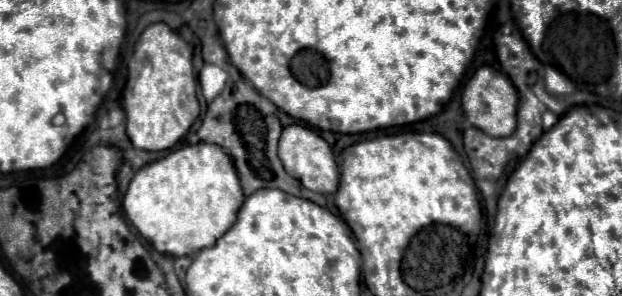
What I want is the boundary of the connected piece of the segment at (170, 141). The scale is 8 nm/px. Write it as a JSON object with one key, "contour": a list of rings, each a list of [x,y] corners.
{"contour":[[[166,23],[148,25],[136,41],[128,63],[128,81],[124,89],[126,133],[136,149],[170,149],[198,119],[200,103],[196,99],[196,75],[192,59],[190,45]]]}

